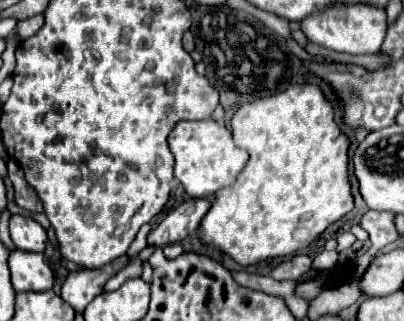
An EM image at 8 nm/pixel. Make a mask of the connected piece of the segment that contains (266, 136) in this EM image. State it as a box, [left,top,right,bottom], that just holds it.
[200,83,354,265]

